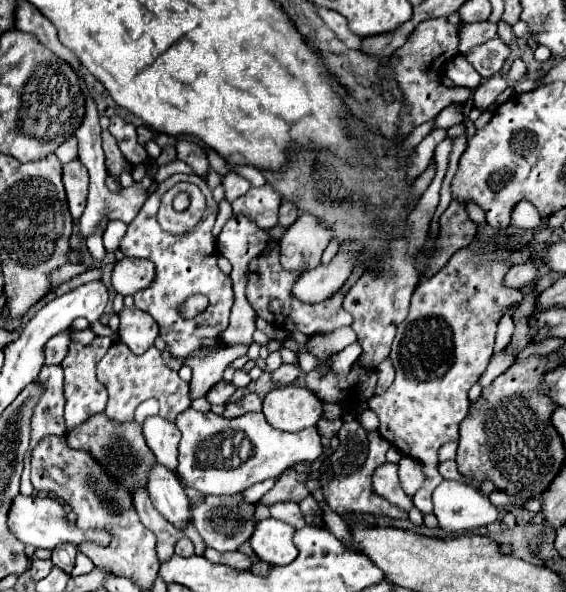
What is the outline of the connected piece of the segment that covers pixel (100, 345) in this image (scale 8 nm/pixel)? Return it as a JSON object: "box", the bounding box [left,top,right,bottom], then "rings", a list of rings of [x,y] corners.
{"box":[61,338,111,434],"rings":[[[95,338],[91,344],[81,344],[81,342],[71,340],[71,344],[69,344],[69,354],[61,362],[63,372],[65,372],[64,397],[67,400],[67,404],[65,404],[65,434],[69,430],[73,430],[75,426],[83,424],[89,416],[105,410],[107,394],[105,394],[105,386],[101,386],[95,378],[95,366],[109,350],[109,344],[111,344],[109,338]]]}

